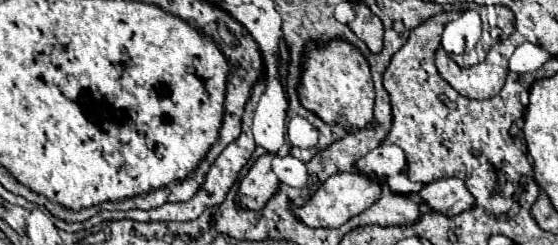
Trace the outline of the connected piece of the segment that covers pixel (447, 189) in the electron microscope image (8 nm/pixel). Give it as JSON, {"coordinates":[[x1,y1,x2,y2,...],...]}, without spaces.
{"coordinates":[[455,177,437,179,433,183,427,183,417,195,435,213,441,213,445,217,459,215,461,211,465,211,473,205,473,197,467,191,465,183,461,179,455,179]]}

